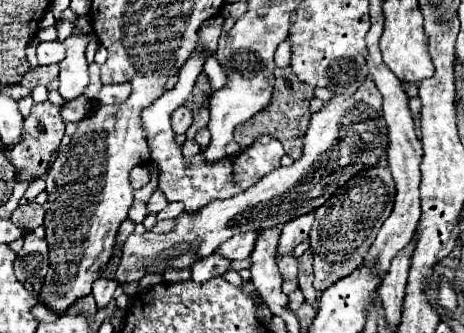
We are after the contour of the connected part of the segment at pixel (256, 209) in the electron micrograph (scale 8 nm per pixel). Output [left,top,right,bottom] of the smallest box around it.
[116,80,386,284]

